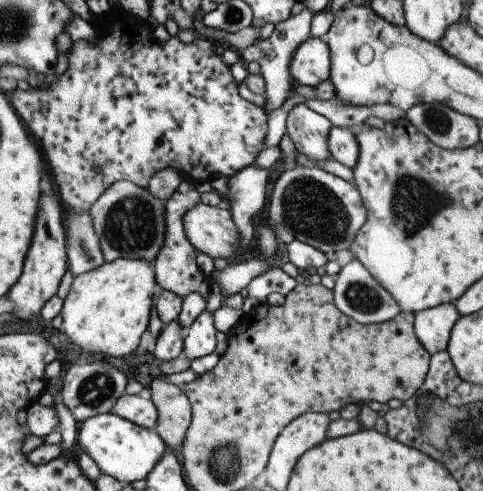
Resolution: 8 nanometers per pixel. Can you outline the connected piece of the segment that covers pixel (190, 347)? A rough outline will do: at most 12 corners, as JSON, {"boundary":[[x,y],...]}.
{"boundary":[[212,312],[184,329],[182,353],[191,361],[215,349]]}

